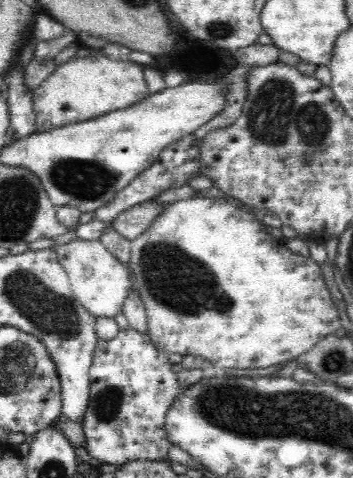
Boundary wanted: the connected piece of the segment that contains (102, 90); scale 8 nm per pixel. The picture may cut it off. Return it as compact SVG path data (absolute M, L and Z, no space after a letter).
M101 53L87 57L74 56L56 66L32 94L36 132L87 121L143 101L150 93L144 73L141 73L142 68L137 63L115 61Z

